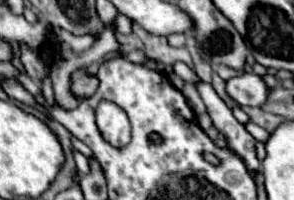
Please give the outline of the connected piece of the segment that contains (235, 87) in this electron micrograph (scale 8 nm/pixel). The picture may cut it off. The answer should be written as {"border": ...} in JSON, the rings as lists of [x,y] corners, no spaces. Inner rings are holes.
{"border":[[[242,73],[226,81],[226,93],[240,105],[260,107],[266,101],[268,89],[256,73]]]}

